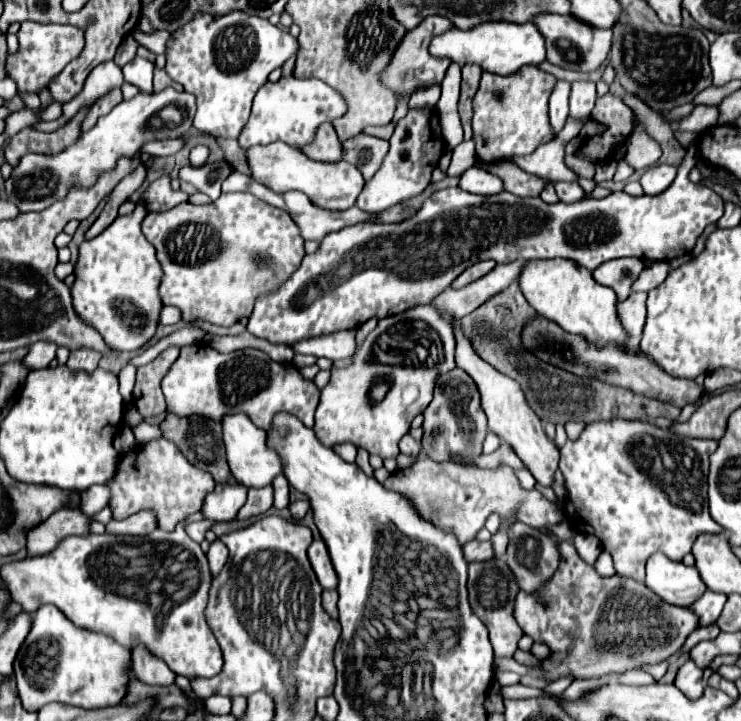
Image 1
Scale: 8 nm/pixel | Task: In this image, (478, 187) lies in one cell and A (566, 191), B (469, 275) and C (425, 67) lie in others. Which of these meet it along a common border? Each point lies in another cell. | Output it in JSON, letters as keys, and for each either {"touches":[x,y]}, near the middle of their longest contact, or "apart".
{"A":"apart","B":"apart","C":"apart"}

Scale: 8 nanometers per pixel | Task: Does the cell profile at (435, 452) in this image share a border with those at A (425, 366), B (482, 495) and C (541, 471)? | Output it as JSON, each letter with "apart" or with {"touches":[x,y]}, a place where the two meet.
{"A":{"touches":[434,386]},"B":{"touches":[435,459]},"C":{"touches":[479,394]}}

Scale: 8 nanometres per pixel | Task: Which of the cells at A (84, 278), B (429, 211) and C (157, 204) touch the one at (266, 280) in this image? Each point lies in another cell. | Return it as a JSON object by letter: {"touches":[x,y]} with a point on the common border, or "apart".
{"A":{"touches":[155,256]},"B":{"touches":[277,287]},"C":{"touches":[168,209]}}

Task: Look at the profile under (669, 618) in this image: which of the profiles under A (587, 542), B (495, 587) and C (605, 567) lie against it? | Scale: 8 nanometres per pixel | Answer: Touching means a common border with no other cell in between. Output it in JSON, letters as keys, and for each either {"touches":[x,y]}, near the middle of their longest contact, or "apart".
{"A":{"touches":[580,555]},"B":{"touches":[514,615]},"C":{"touches":[600,574]}}

